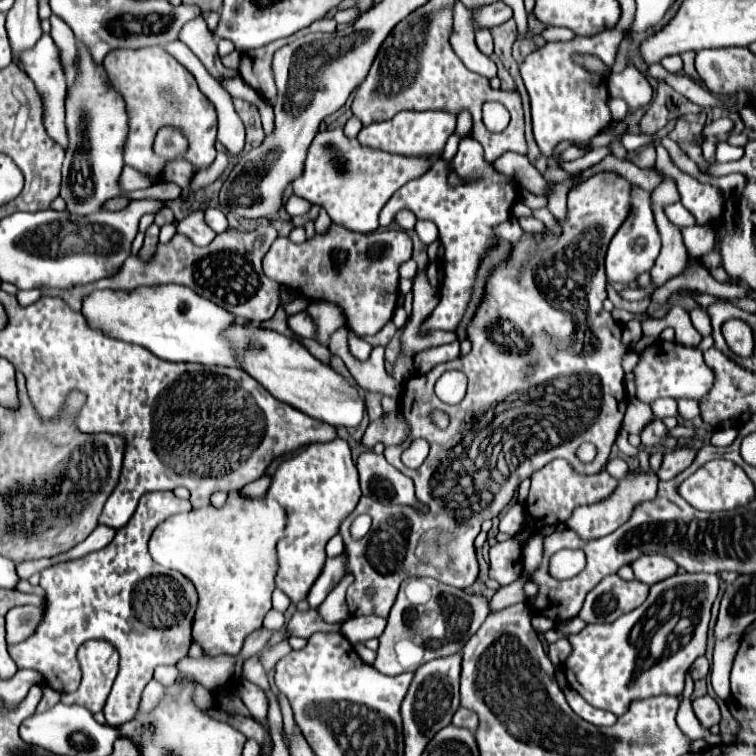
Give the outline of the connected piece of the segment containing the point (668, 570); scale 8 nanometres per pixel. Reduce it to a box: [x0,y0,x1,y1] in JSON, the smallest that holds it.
[632,555,678,585]

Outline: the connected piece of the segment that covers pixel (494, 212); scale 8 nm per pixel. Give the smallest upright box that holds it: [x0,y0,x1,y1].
[380,137,520,335]

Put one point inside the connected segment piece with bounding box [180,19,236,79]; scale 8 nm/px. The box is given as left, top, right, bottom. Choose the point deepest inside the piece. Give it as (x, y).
(196, 35)

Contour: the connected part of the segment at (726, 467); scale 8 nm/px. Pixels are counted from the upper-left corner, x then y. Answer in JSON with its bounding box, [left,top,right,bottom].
[680,459,754,511]

